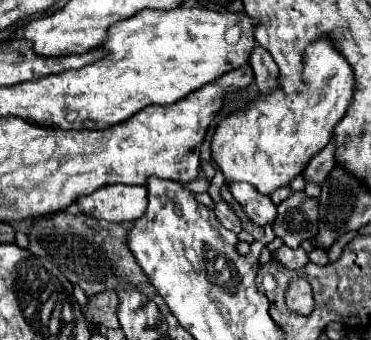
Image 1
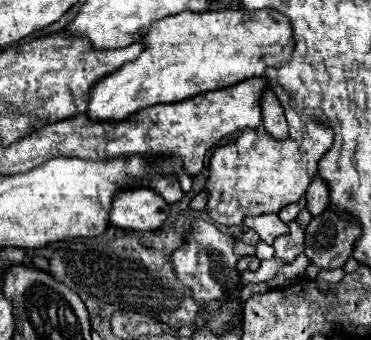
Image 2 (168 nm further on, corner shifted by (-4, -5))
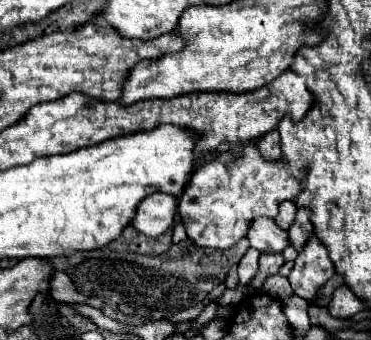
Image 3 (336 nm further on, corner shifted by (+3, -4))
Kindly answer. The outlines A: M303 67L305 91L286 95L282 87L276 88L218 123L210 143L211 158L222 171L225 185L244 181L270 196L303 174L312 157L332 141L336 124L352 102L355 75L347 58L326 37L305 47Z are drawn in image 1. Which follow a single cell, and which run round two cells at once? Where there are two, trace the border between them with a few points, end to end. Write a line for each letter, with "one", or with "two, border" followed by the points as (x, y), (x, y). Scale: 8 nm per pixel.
A: one

